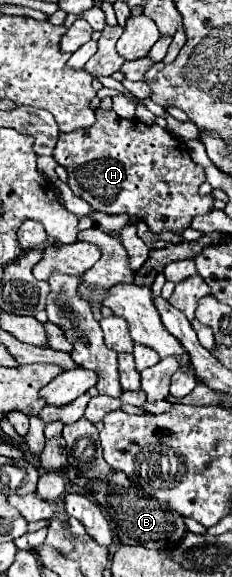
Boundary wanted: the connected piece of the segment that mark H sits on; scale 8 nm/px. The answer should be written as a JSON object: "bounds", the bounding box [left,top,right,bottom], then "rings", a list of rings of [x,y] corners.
{"bounds":[52,110,214,234],"rings":[[[96,110],[96,124],[92,128],[76,130],[72,134],[62,132],[52,156],[68,170],[68,186],[78,198],[86,200],[98,212],[136,216],[144,220],[154,234],[164,230],[180,234],[190,226],[194,216],[208,214],[214,208],[212,194],[198,194],[198,188],[206,182],[206,174],[202,166],[192,162],[182,140],[174,138],[156,124],[146,126],[136,118],[124,120],[114,110]]]}

